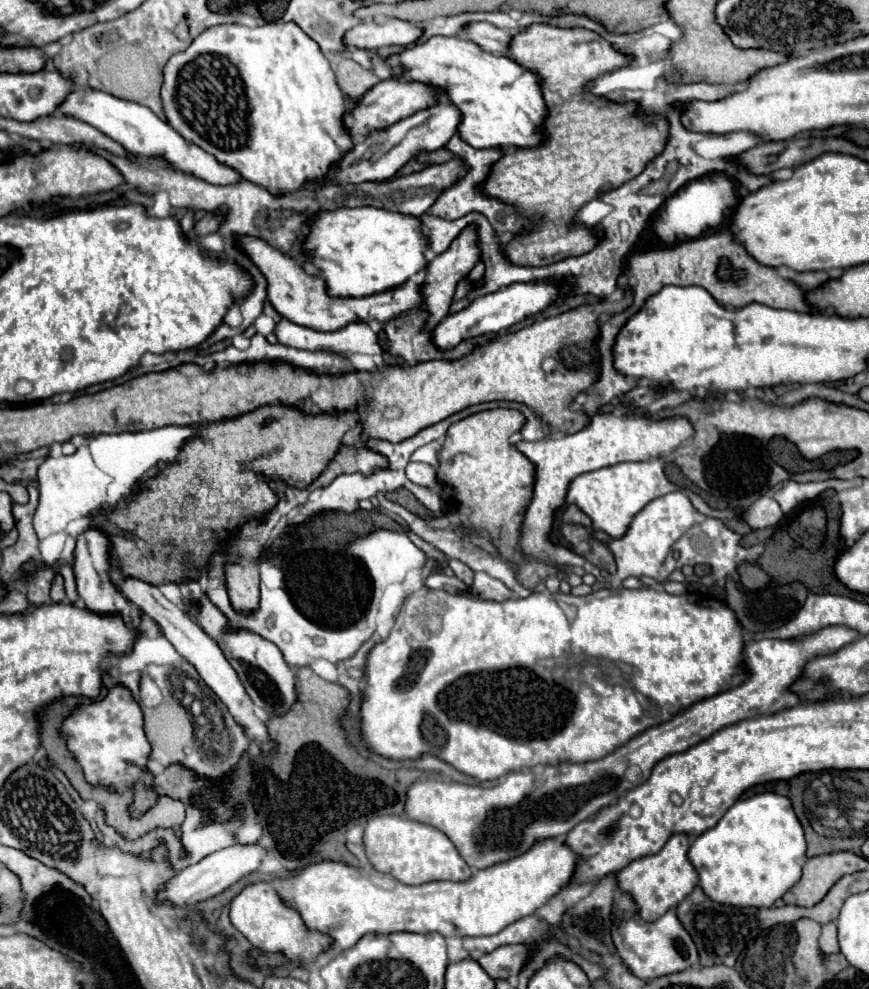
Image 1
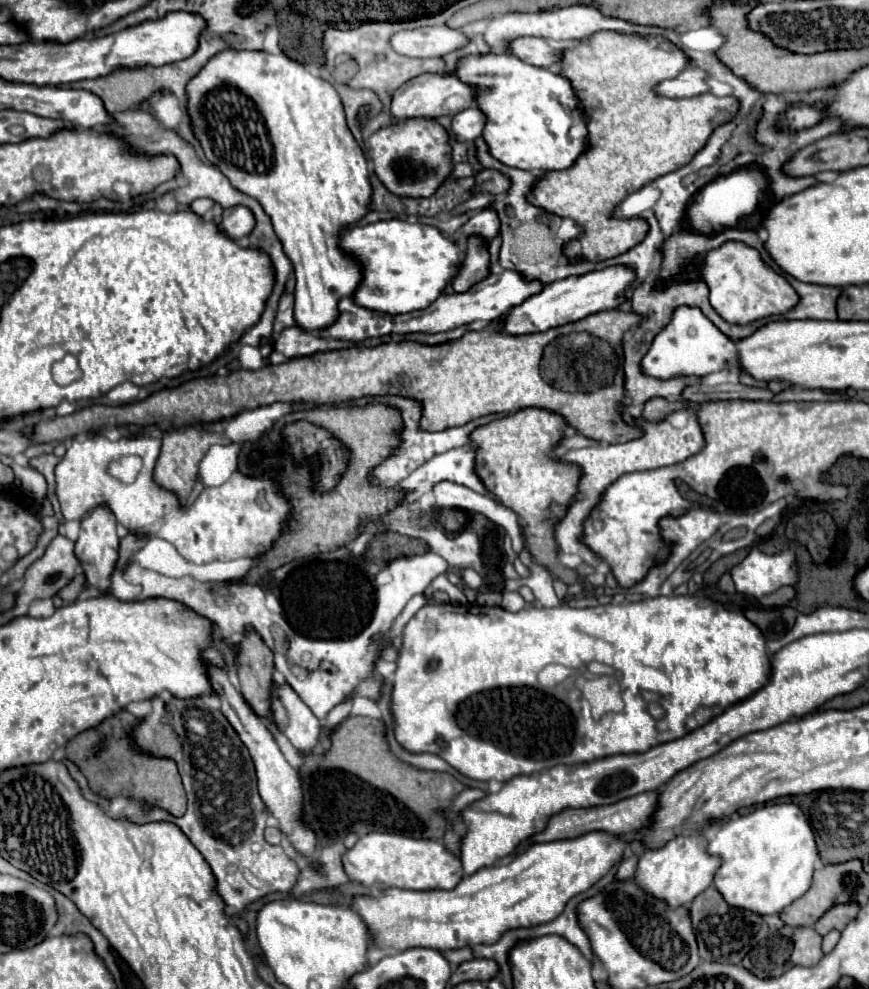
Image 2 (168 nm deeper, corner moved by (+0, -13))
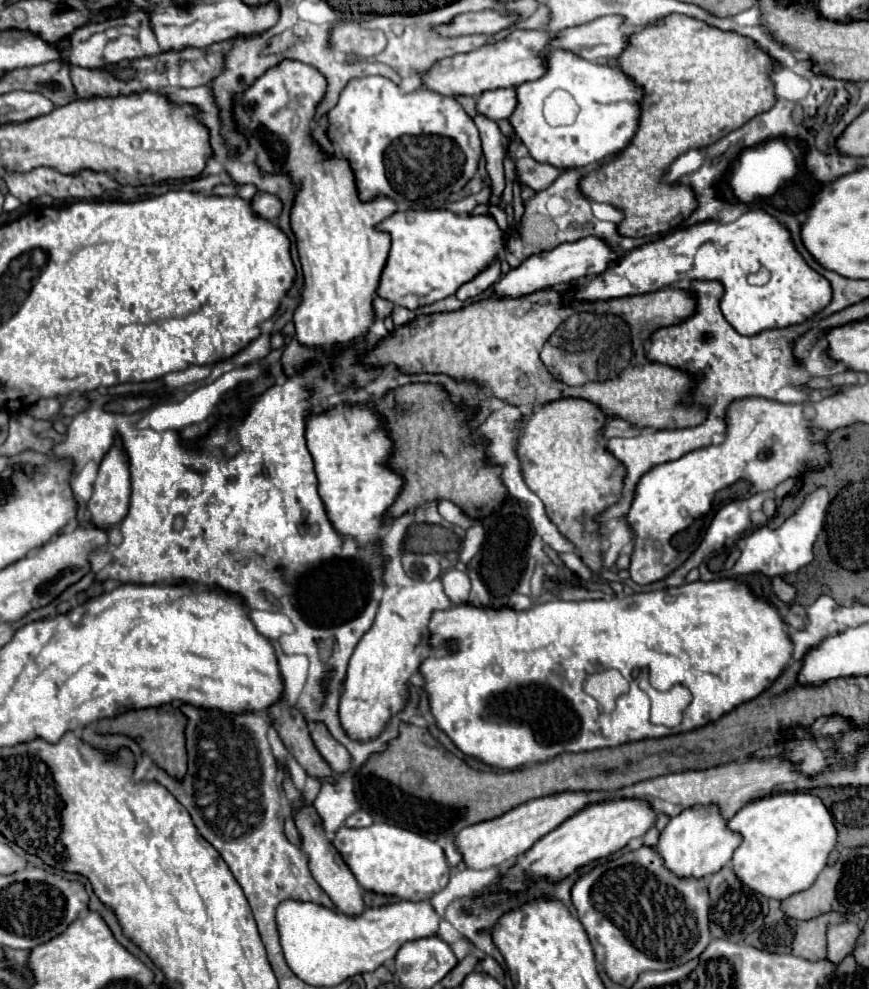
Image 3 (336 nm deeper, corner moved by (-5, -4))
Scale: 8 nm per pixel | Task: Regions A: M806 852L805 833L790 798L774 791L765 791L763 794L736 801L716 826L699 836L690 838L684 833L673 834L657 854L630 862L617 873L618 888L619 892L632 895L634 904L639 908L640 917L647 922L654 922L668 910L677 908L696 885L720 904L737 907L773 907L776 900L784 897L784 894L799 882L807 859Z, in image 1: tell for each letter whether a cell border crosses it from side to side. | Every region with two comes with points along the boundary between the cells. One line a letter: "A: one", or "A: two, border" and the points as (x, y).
A: two, border (692, 838), (688, 848), (688, 858), (698, 874), (699, 884)

